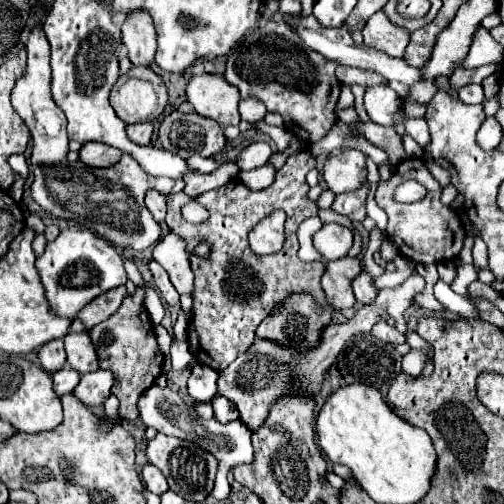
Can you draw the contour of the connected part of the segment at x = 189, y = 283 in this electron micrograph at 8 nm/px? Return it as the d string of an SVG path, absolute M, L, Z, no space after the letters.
M168 232L154 246L154 260L168 272L172 284L180 294L192 294L194 290L194 274L190 270L190 252L186 250L186 242L178 238L178 234Z

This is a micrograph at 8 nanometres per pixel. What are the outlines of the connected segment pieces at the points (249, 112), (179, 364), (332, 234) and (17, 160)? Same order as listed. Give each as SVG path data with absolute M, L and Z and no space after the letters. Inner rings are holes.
M258 98L240 100L240 116L242 116L242 120L256 122L256 120L264 118L264 114L266 114L266 108L262 106L262 102L258 102Z
M174 342L172 344L172 350L170 350L170 360L172 360L172 368L174 370L184 370L192 360L192 352L190 352L190 346L186 342Z
M324 224L314 234L314 248L326 262L338 260L352 248L352 232L340 224Z
M14 154L12 158L10 158L10 166L12 166L12 170L22 178L22 180L26 180L28 178L28 162L26 162L26 156L24 154Z

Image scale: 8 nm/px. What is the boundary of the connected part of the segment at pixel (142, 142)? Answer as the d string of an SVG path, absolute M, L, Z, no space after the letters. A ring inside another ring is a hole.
M142 122L142 124L128 124L126 126L126 134L132 142L136 142L138 146L146 146L150 144L152 138L152 122Z

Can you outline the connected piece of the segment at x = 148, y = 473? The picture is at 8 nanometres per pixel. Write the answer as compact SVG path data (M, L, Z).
M146 464L144 466L142 480L144 480L146 490L150 490L152 494L158 494L160 496L160 494L164 494L168 490L168 482L166 482L164 474L156 466L152 466L152 464Z

